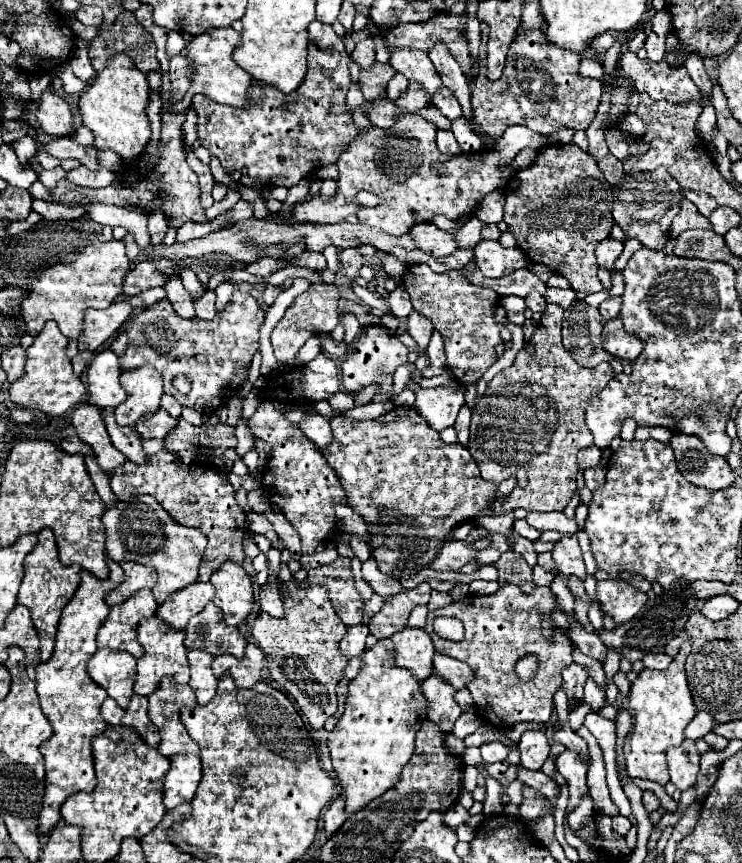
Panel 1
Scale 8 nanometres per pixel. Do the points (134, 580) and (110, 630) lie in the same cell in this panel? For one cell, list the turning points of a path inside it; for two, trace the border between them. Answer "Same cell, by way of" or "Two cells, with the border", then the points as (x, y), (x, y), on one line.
Two cells, with the border (111, 606), (117, 606), (121, 603), (124, 603), (125, 599), (128, 599), (131, 595), (133, 595), (133, 593), (136, 593), (141, 589), (153, 590)

